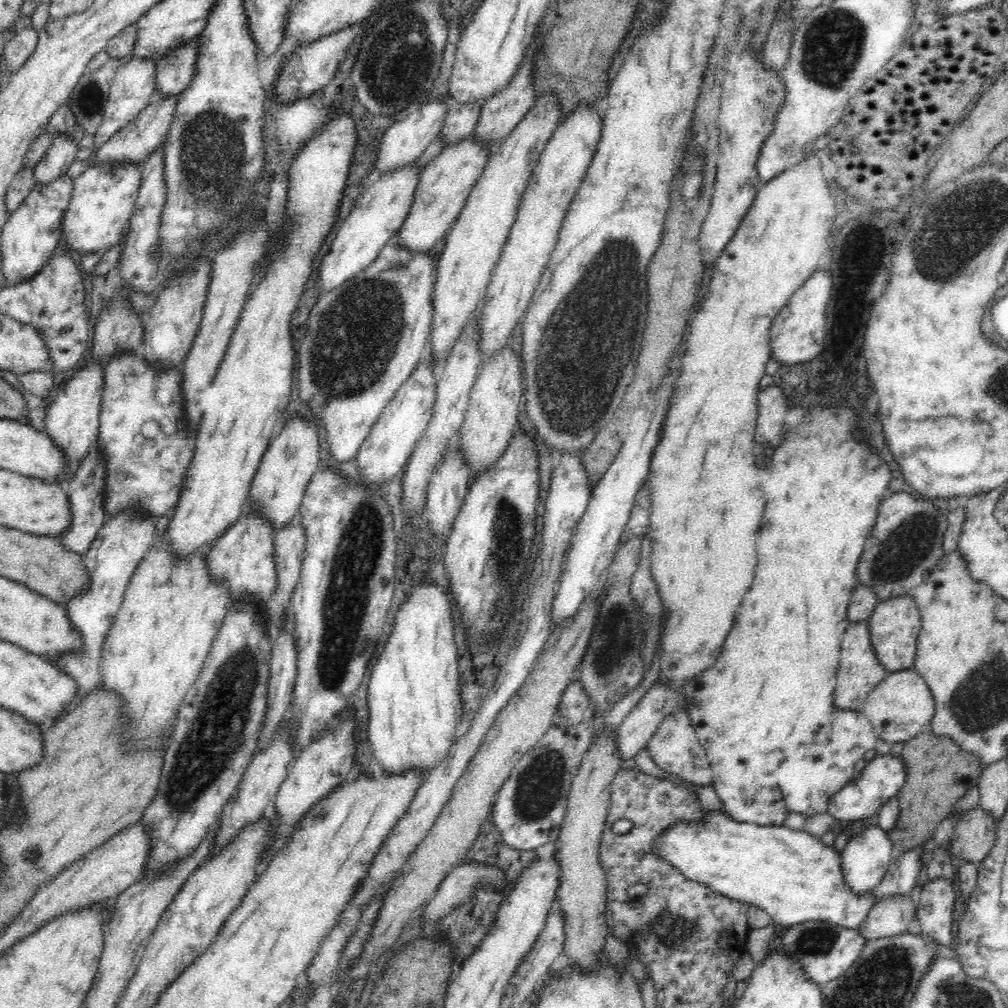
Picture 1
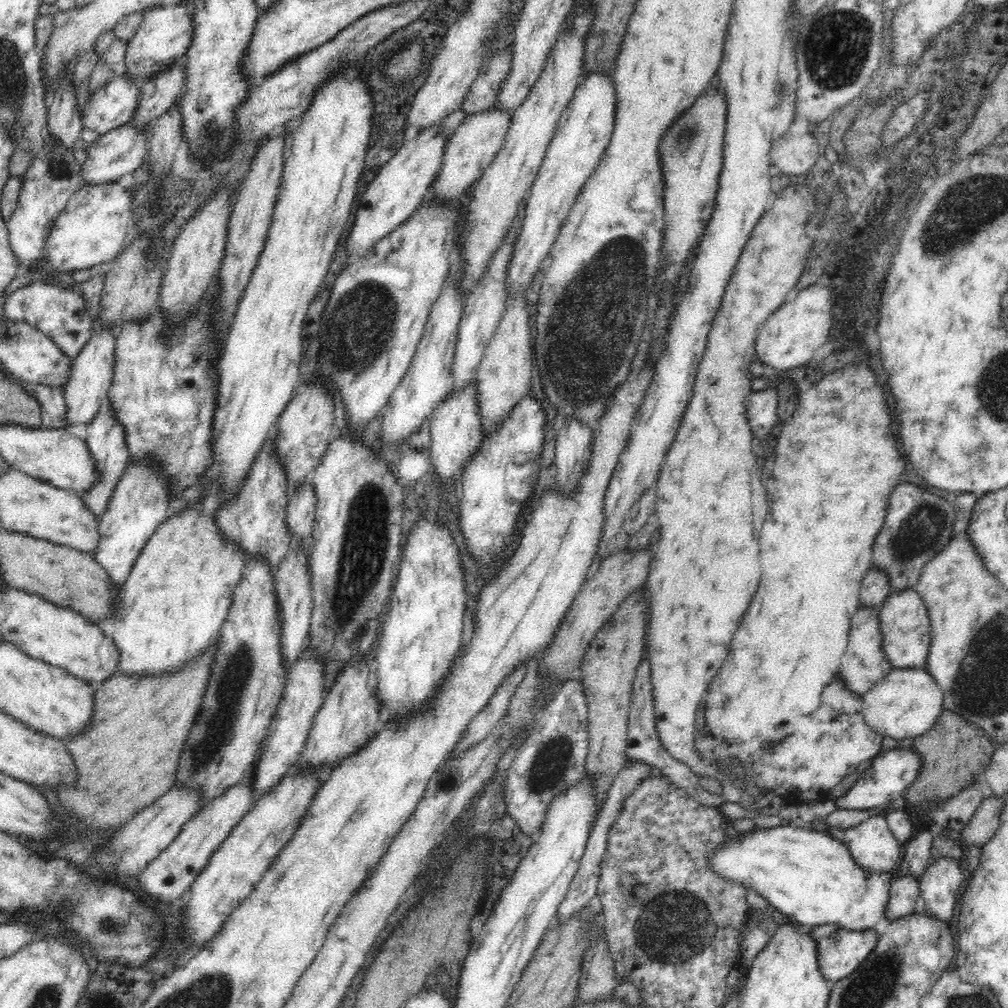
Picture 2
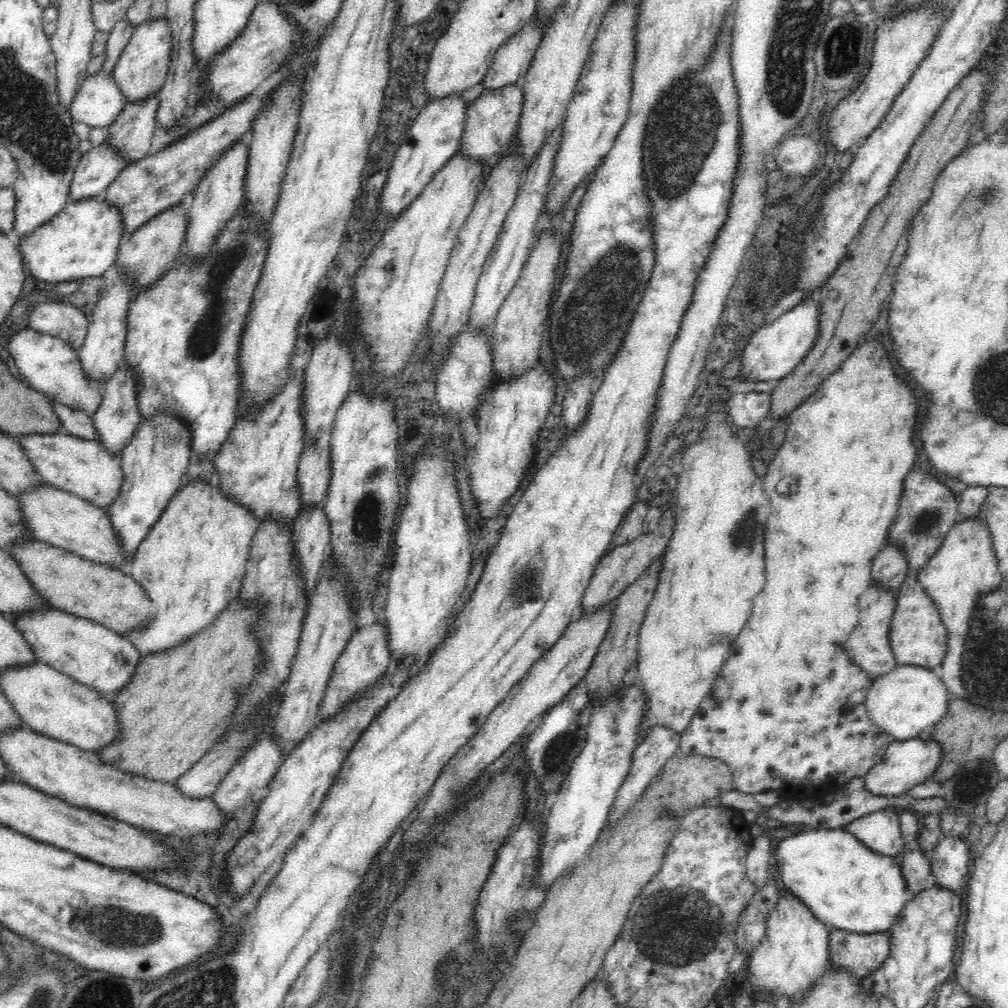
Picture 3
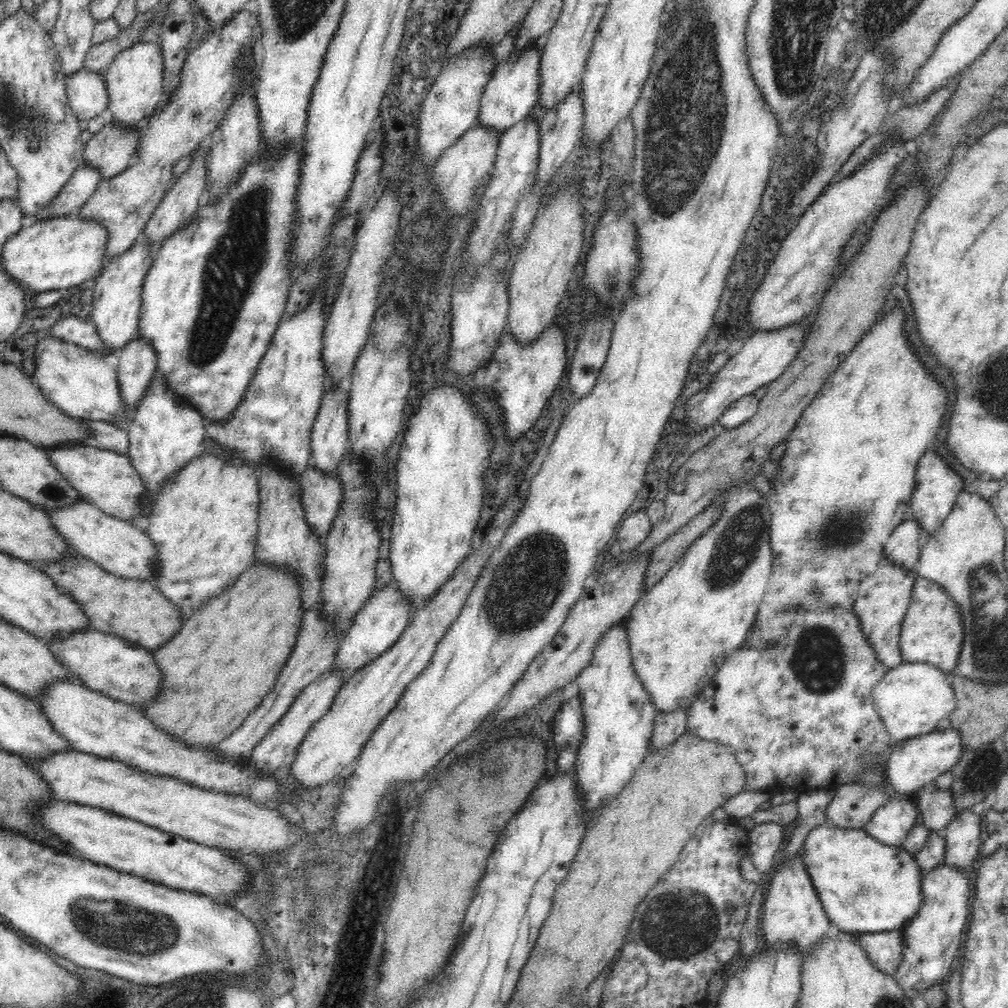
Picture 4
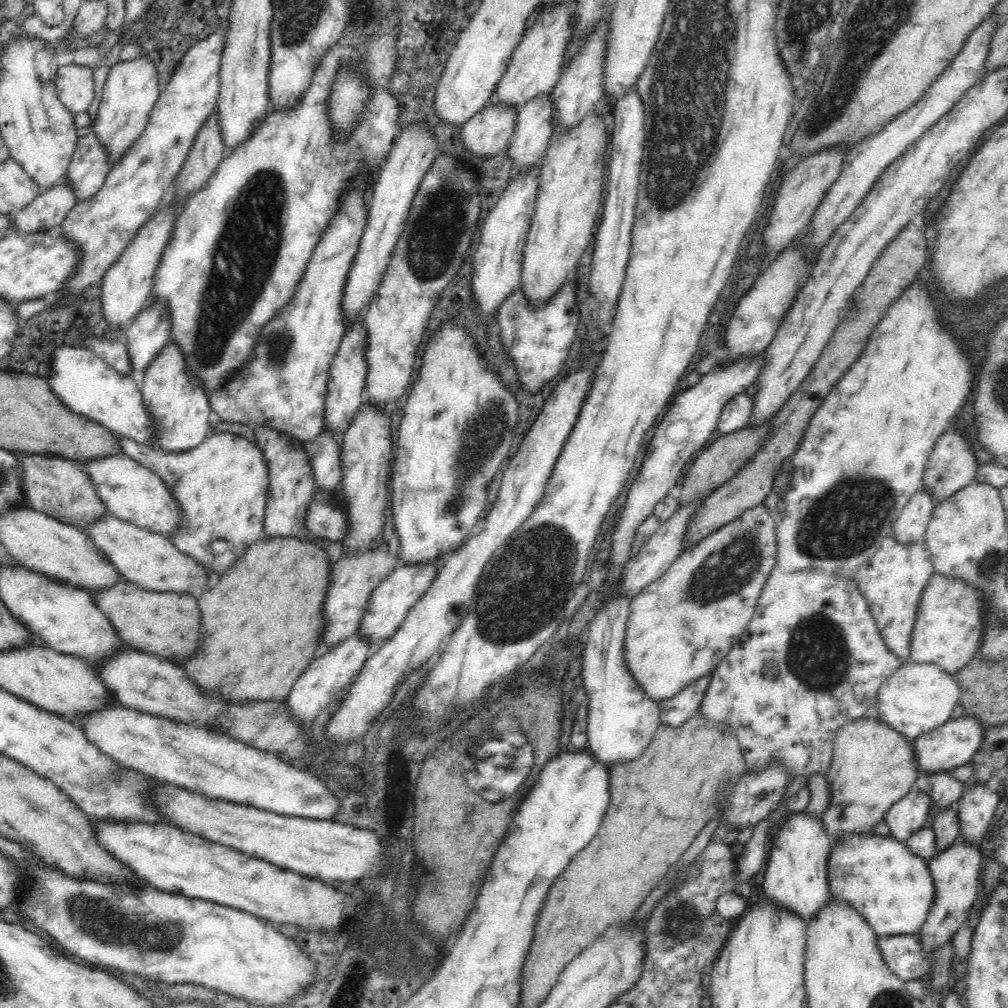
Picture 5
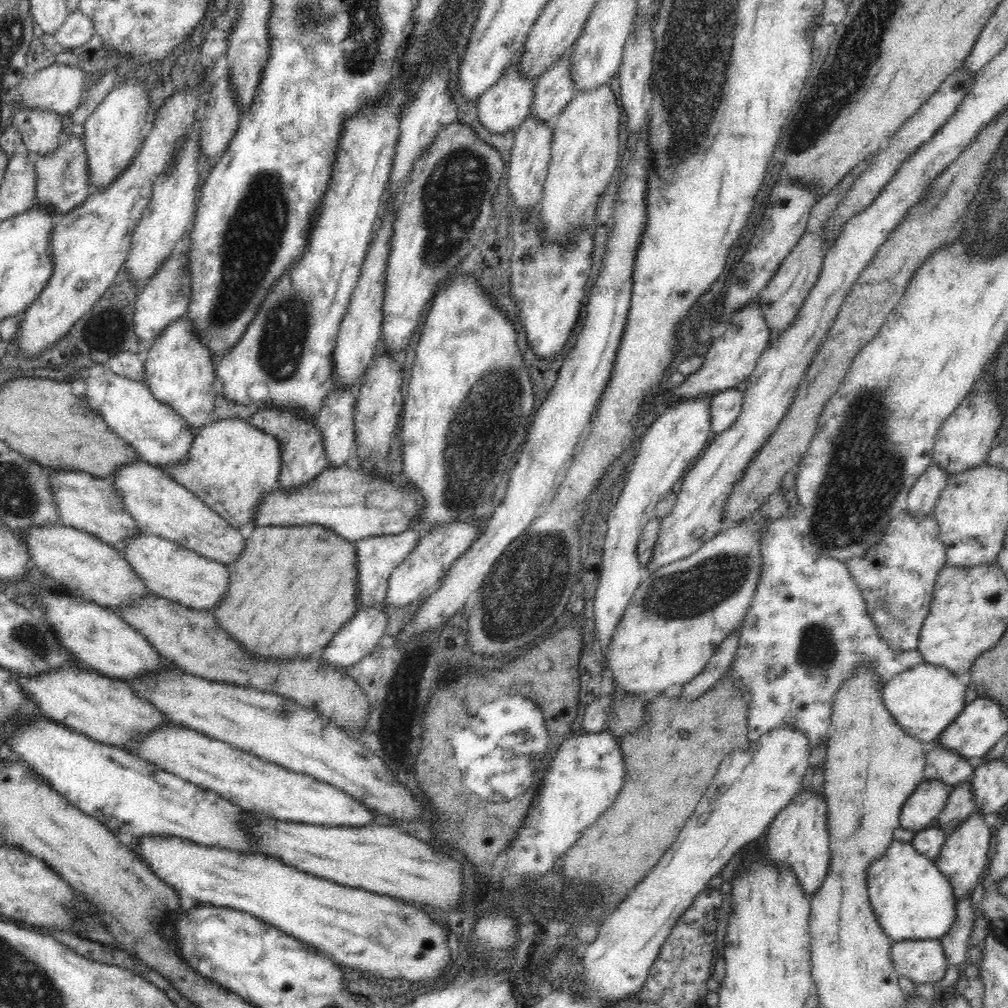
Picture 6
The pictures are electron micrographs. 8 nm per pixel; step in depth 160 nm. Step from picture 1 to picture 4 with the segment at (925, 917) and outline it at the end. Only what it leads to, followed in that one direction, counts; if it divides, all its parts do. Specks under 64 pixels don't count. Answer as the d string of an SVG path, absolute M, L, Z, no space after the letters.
M977 808L964 811L944 828L944 862L946 867L970 867L980 853L980 816Z

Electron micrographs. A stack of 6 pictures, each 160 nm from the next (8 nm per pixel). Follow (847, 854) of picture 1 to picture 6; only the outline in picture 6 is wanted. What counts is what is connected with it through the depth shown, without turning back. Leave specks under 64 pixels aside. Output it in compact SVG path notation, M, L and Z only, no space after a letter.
M936 779L922 781L902 804L898 826L916 832L932 824L944 810L951 789L946 789L944 781Z

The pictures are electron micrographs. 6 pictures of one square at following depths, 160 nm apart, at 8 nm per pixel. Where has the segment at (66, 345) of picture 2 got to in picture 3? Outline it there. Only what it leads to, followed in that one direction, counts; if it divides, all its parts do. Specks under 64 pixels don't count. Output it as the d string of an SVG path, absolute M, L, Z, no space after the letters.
M45 300L30 312L28 327L58 337L78 350L84 344L89 321L84 311L70 302Z

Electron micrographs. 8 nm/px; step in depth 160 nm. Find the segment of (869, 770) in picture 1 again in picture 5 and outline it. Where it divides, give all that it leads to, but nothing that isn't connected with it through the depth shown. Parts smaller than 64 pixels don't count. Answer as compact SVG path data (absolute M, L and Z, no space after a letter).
M963 715L957 720L950 720L938 728L934 728L934 730L912 739L910 743L912 743L912 753L914 753L914 759L916 759L918 777L920 775L933 775L937 772L950 771L953 768L966 765L974 752L978 750L985 731L978 720Z

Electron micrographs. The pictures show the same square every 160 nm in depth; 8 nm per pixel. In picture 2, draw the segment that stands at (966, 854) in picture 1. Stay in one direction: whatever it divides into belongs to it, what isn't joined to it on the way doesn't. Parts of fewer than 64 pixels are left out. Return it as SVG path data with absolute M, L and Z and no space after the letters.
M988 797L970 816L970 820L960 831L962 844L965 848L982 848L993 836L999 827L1000 810L1005 798Z

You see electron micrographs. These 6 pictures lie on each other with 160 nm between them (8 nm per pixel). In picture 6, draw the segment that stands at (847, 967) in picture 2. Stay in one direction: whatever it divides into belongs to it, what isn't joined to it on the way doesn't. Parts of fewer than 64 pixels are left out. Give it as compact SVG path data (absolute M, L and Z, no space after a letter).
M938 939L894 941L890 957L899 976L910 978L916 985L938 983L947 969L947 959Z

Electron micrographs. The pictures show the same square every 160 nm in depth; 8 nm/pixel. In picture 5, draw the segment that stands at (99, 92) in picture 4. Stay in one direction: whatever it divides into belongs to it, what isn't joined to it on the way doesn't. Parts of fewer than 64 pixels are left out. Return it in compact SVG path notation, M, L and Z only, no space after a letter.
M71 63L57 70L58 99L74 116L87 112L94 98L94 70Z

